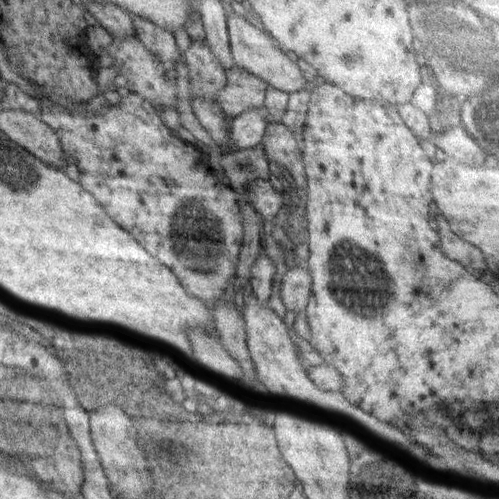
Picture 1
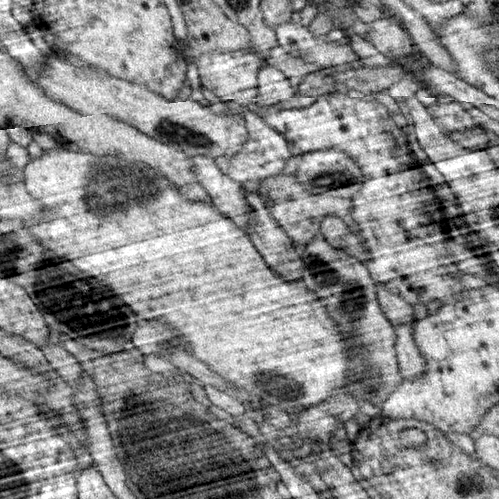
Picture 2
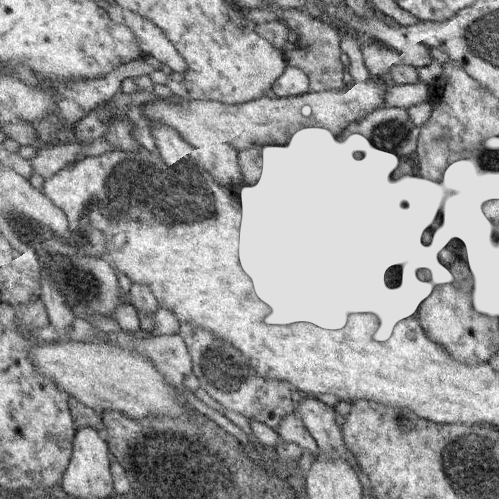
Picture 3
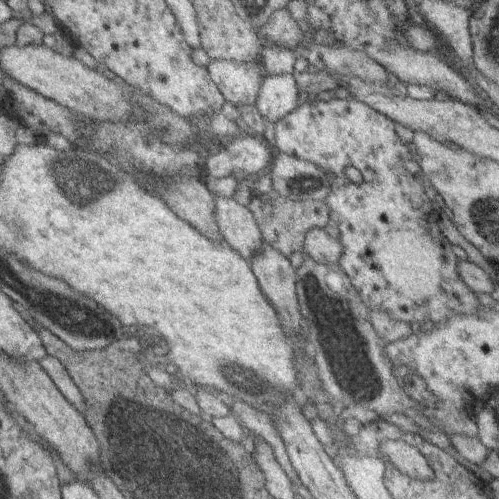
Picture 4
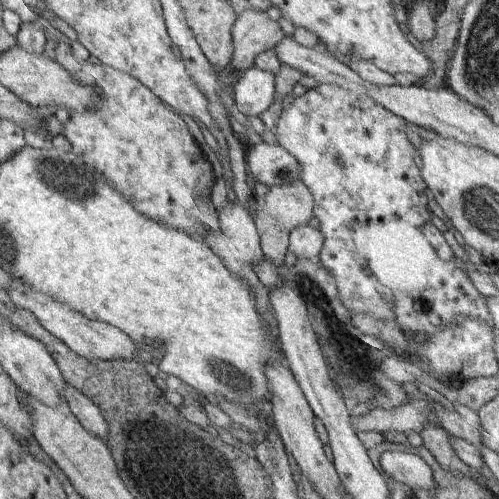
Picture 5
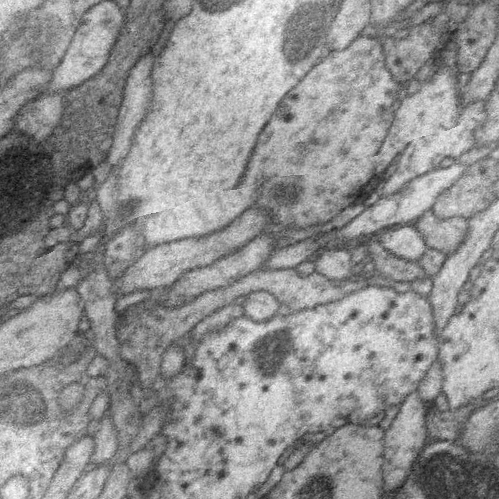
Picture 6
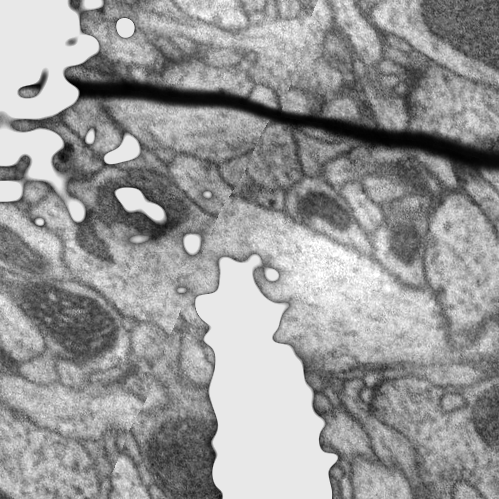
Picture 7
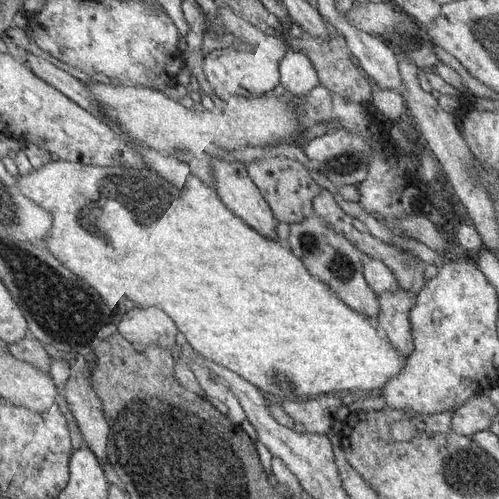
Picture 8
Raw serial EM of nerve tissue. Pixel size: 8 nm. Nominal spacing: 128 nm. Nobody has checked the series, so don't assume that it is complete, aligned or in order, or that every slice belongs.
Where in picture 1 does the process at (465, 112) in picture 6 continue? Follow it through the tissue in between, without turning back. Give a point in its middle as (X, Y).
(161, 42)

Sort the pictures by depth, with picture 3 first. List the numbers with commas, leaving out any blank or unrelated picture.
3, 7, 8, 2, 4, 5, 6, 1

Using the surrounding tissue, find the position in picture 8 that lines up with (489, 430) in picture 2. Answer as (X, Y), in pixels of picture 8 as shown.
(481, 421)

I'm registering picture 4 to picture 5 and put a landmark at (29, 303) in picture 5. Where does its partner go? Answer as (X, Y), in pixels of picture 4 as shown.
(17, 292)

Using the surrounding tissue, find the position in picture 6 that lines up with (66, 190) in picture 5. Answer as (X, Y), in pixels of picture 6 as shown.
(287, 52)

